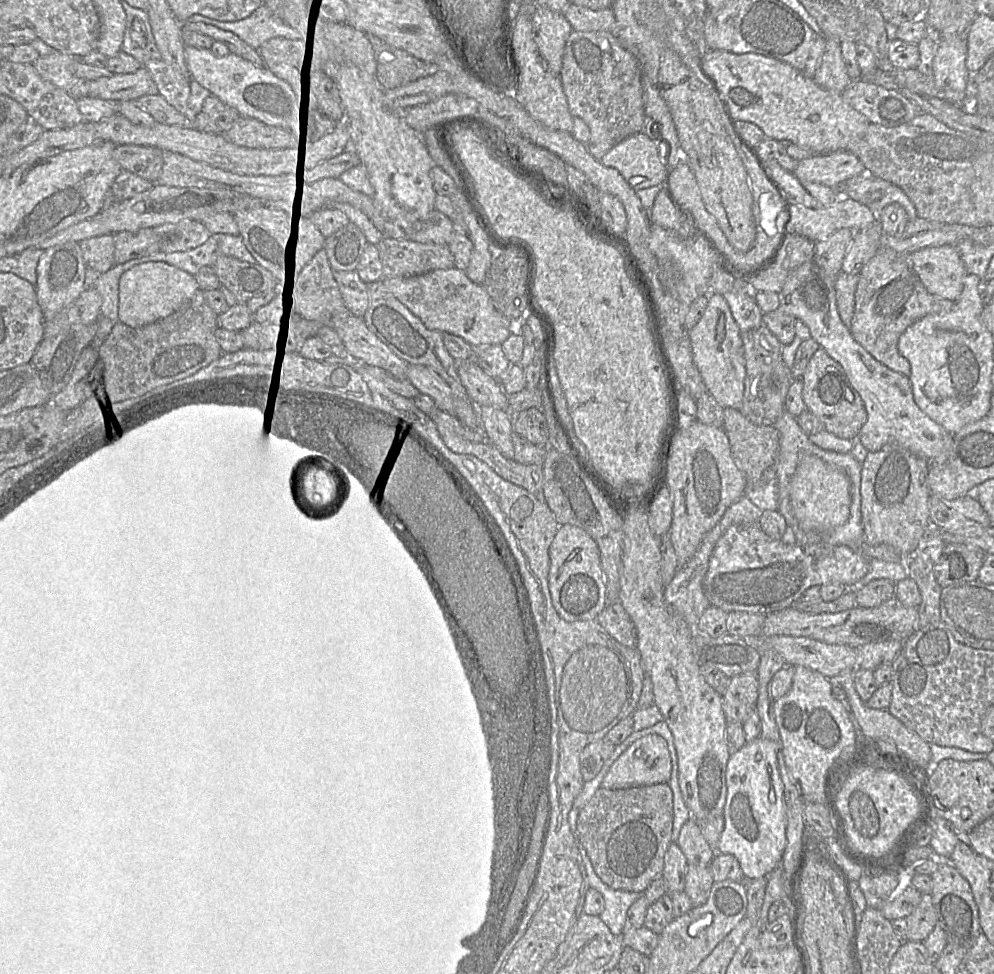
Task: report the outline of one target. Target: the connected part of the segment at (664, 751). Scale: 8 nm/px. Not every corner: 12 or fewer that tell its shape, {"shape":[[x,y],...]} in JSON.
{"shape":[[648,734],[613,763],[602,786],[669,782],[666,740]]}

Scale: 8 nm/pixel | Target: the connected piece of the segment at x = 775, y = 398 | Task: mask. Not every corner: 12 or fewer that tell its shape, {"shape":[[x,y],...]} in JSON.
{"shape":[[763,324],[742,333],[738,409],[774,425],[792,383],[782,344]]}

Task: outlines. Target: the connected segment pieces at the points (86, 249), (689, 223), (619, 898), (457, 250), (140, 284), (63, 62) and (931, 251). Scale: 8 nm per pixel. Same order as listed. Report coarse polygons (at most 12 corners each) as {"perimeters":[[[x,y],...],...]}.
{"perimeters":[[[114,235],[80,241],[87,267],[114,265]],[[664,188],[649,213],[652,224],[679,237],[697,236],[690,215]],[[578,849],[590,886],[604,898],[599,917],[622,937],[628,910],[643,893],[616,890],[595,872],[586,849]],[[434,208],[414,222],[410,240],[448,245],[465,271],[472,242],[460,225]],[[164,262],[124,272],[118,322],[142,327],[197,291],[194,276]],[[55,50],[32,65],[43,80],[77,100],[87,79],[73,57]],[[954,246],[906,257],[930,294],[953,302],[968,273]]]}

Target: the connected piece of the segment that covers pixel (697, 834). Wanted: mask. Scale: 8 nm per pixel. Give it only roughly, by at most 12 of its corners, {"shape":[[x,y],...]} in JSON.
{"shape":[[693,817],[677,845],[688,865],[709,866],[716,855]]}

